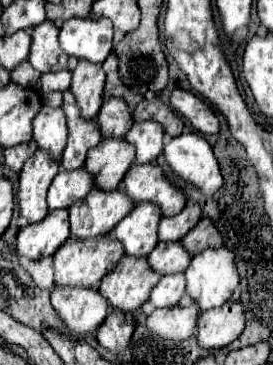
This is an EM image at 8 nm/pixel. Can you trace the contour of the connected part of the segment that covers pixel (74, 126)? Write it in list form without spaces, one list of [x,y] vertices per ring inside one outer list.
[[[65,90],[63,94],[63,112],[67,116],[69,138],[61,156],[61,168],[77,170],[85,164],[87,152],[101,142],[101,134],[99,128],[95,126],[95,120],[83,122],[83,118],[79,118],[79,108],[75,106],[75,100],[71,98],[69,90]]]

